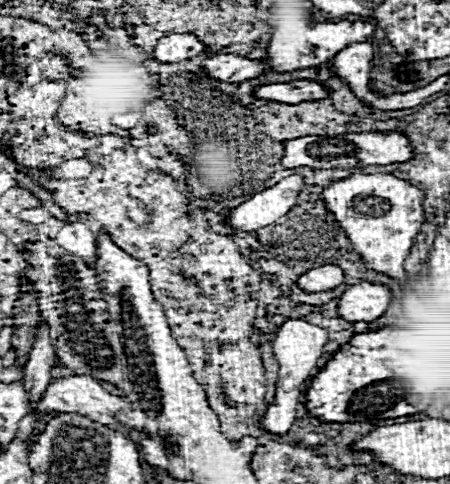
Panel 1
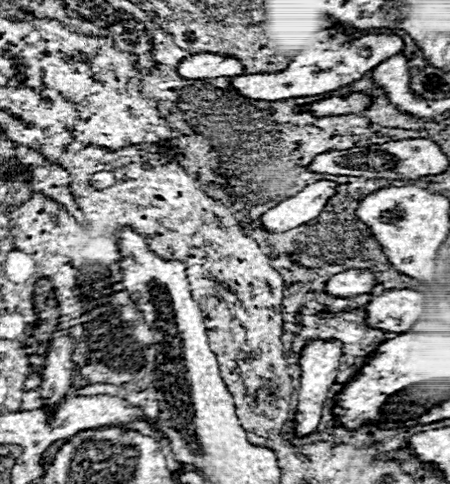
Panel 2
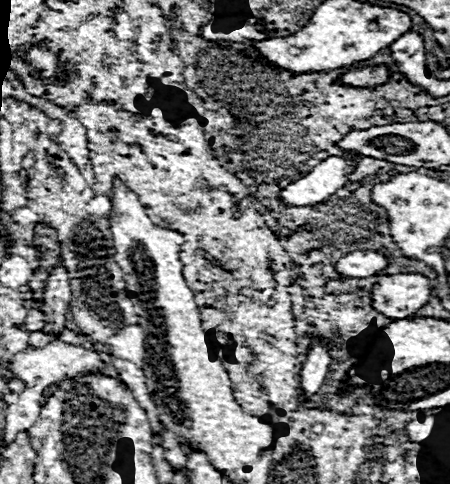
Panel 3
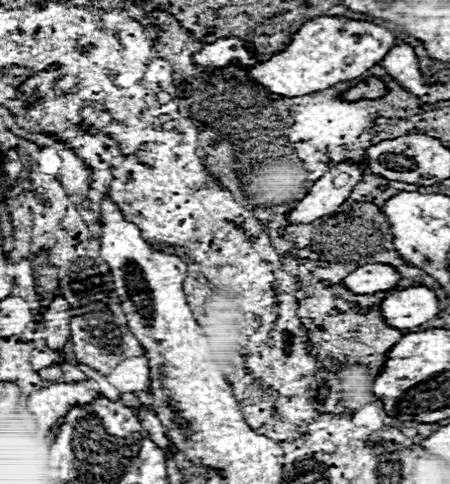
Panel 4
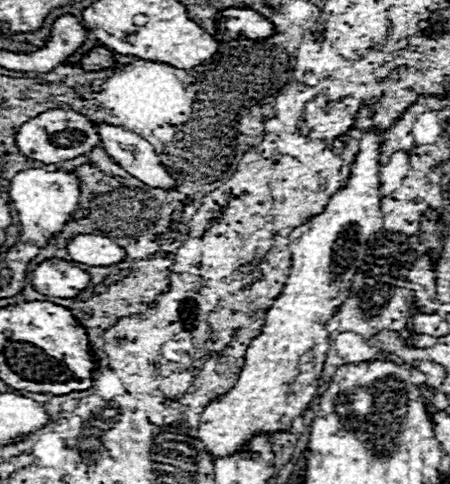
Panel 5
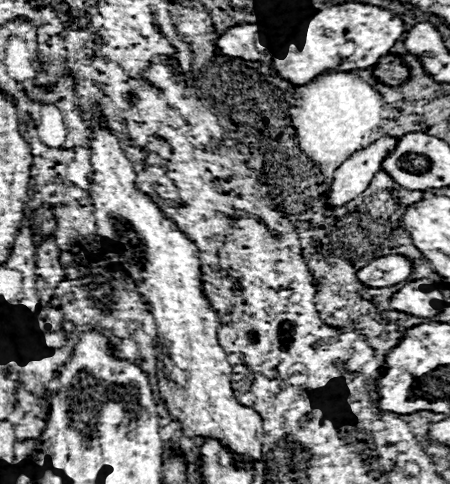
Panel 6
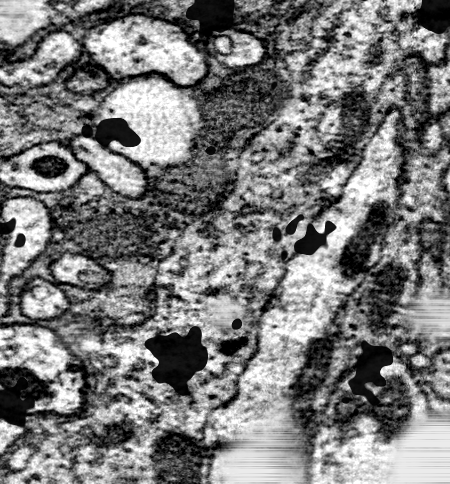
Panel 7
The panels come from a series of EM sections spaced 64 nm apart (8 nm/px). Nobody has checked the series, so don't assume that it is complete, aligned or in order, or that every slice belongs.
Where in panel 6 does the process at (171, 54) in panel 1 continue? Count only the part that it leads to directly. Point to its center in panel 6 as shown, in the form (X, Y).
(240, 41)

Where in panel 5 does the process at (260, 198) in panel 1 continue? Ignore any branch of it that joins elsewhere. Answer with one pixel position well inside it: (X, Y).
(131, 152)

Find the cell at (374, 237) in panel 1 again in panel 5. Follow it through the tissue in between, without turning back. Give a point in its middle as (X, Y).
(46, 201)

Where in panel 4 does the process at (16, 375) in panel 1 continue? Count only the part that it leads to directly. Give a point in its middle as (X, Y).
(53, 374)

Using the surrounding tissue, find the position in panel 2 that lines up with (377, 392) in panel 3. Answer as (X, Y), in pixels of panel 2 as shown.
(387, 409)

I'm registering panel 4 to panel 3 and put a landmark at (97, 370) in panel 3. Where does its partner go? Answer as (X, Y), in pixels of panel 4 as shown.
(104, 405)

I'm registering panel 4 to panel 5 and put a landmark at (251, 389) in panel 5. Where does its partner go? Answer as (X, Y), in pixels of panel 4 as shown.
(228, 417)

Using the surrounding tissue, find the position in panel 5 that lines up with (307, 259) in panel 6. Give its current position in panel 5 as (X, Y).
(173, 234)

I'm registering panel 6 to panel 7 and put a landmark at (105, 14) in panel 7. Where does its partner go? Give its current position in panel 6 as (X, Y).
(385, 0)

